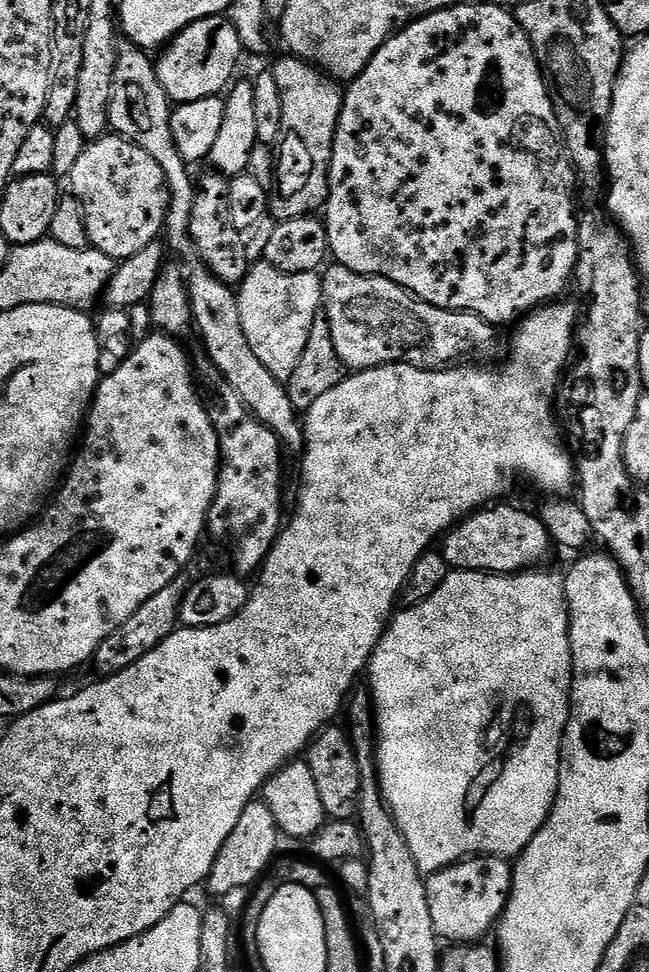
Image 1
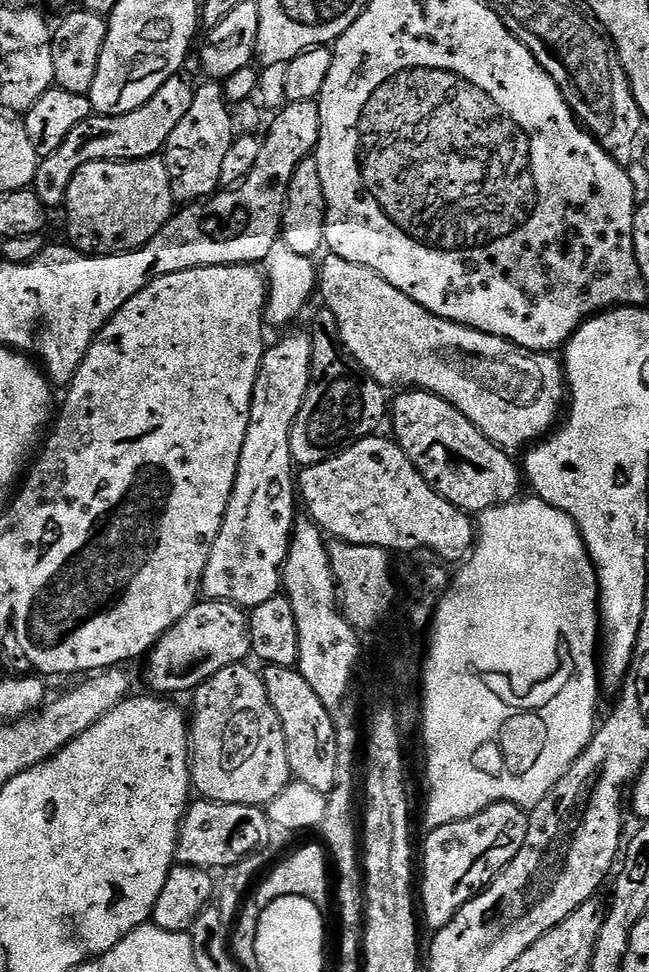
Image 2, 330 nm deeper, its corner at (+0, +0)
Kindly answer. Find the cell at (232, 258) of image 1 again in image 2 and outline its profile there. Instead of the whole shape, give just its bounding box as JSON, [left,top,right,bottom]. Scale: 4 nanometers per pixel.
[162,83,234,206]

